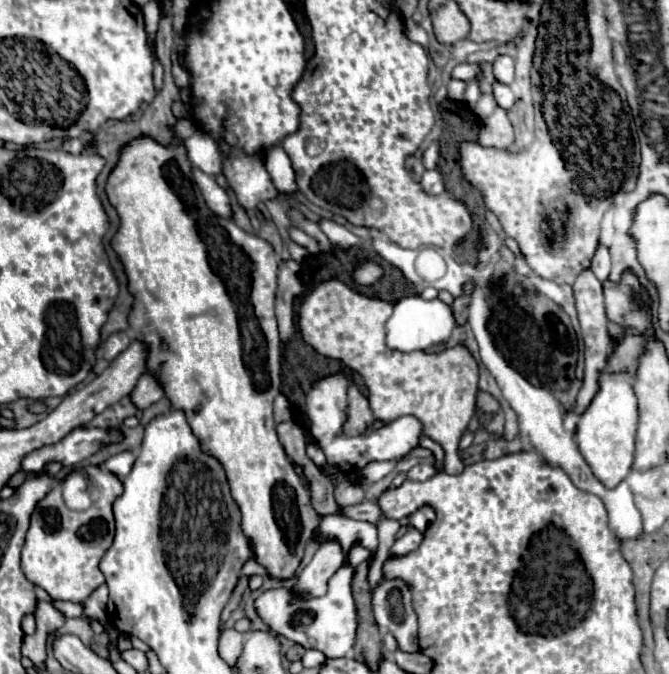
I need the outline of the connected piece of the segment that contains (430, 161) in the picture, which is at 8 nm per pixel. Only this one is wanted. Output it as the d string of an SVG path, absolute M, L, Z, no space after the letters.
M433 143L425 153L423 153L423 165L425 169L433 169L437 165L437 157L439 157L439 145Z

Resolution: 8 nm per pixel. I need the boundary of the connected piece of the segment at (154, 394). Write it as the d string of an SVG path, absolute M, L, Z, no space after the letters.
M143 375L137 381L135 389L131 391L131 403L137 409L147 409L151 403L159 401L161 397L163 397L163 391L161 391L161 387L157 387L157 381L153 379L153 375Z

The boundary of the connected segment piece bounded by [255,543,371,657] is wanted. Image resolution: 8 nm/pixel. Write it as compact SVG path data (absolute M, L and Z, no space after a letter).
M355 543L349 549L347 563L343 563L335 575L327 583L327 593L321 597L311 599L297 599L295 589L291 587L279 587L279 589L267 589L255 599L255 611L261 617L261 621L267 625L269 631L287 637L305 649L317 649L325 653L327 657L345 657L355 643L355 629L357 629L357 617L355 617L355 603L351 597L351 577L359 563L369 559L369 551Z

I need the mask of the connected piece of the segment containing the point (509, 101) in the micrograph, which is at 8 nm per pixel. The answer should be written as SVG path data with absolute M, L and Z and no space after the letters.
M493 83L493 95L495 95L495 101L497 101L497 105L501 107L501 109L505 109L505 111L509 111L511 107L513 107L513 103L515 103L515 95L513 95L513 91L507 87L507 85L503 85L503 83Z

